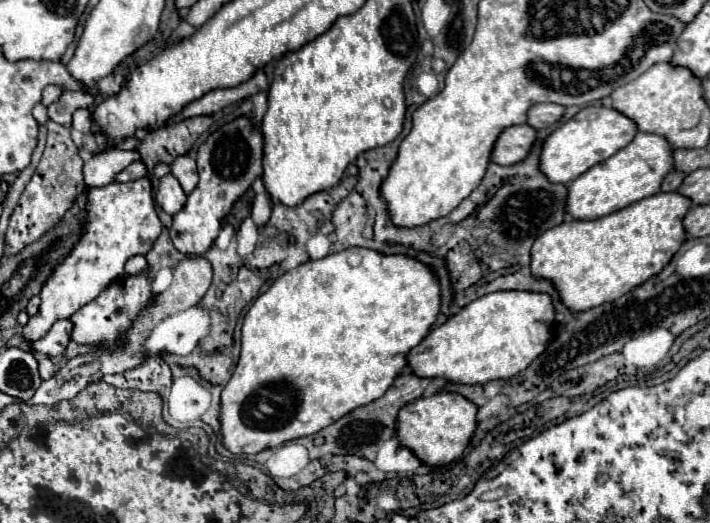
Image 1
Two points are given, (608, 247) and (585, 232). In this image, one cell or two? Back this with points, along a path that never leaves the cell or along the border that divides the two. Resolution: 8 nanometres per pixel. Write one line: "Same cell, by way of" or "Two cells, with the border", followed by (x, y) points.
Same cell, by way of (591, 248)

